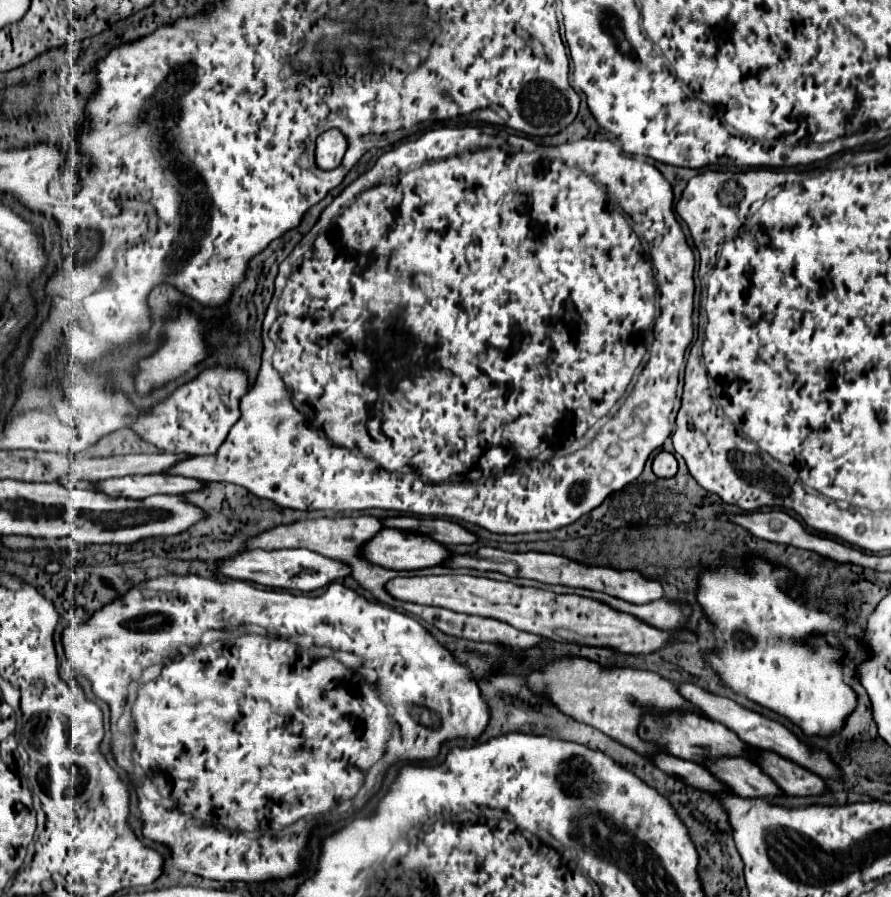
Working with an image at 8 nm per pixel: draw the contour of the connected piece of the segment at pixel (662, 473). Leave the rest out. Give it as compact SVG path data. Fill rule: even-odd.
M660 452L652 462L652 470L660 478L672 478L676 474L676 470L678 470L678 462L676 462L674 454Z

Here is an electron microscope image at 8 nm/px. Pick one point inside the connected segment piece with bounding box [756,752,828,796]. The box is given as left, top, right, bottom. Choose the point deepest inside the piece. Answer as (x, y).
(793, 779)

